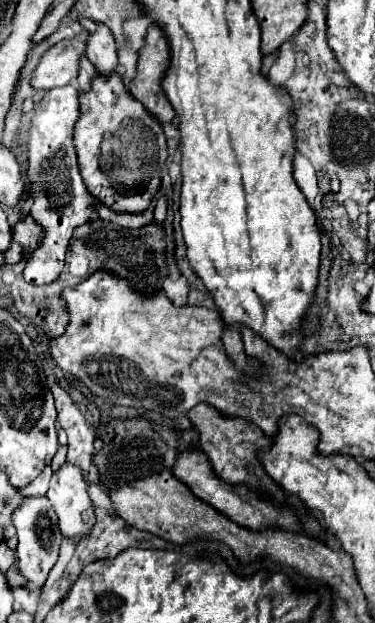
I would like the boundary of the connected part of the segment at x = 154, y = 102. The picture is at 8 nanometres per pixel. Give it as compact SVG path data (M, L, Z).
M152 25L146 33L146 43L138 51L138 71L128 83L130 95L140 101L148 113L158 117L160 123L174 121L176 113L160 89L160 79L168 67L168 43L160 27Z

